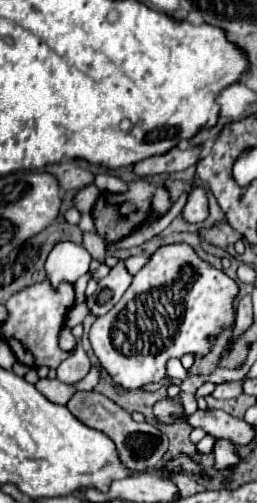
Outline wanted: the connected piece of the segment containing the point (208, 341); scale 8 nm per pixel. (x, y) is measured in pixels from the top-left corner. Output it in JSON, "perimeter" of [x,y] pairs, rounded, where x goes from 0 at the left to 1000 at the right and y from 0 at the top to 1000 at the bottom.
{"perimeter":[[[704,481],[611,493],[572,525],[518,549],[471,596],[346,656],[362,700],[447,763],[541,775],[650,748],[650,720],[720,704],[805,708],[868,656],[914,644],[914,592],[930,565],[868,537],[782,517],[767,501]]]}

